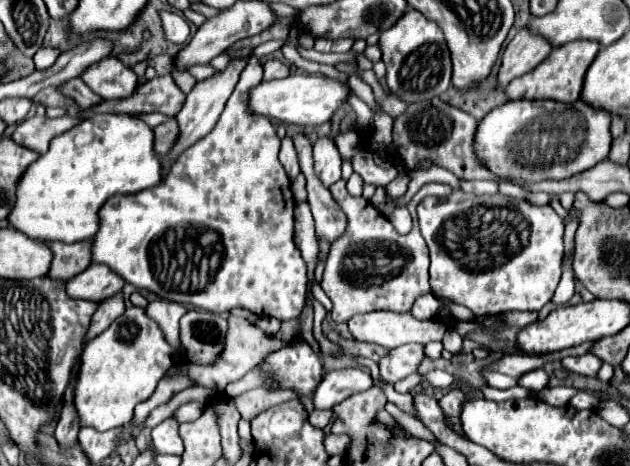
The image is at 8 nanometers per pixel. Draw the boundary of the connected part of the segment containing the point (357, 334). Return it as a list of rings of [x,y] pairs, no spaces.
[[[372,311],[364,315],[356,315],[348,321],[348,329],[354,339],[364,343],[382,345],[386,349],[394,349],[408,343],[420,343],[426,345],[431,341],[441,341],[447,330],[443,323],[434,320],[419,321],[412,317],[411,313],[392,313],[392,311]]]

